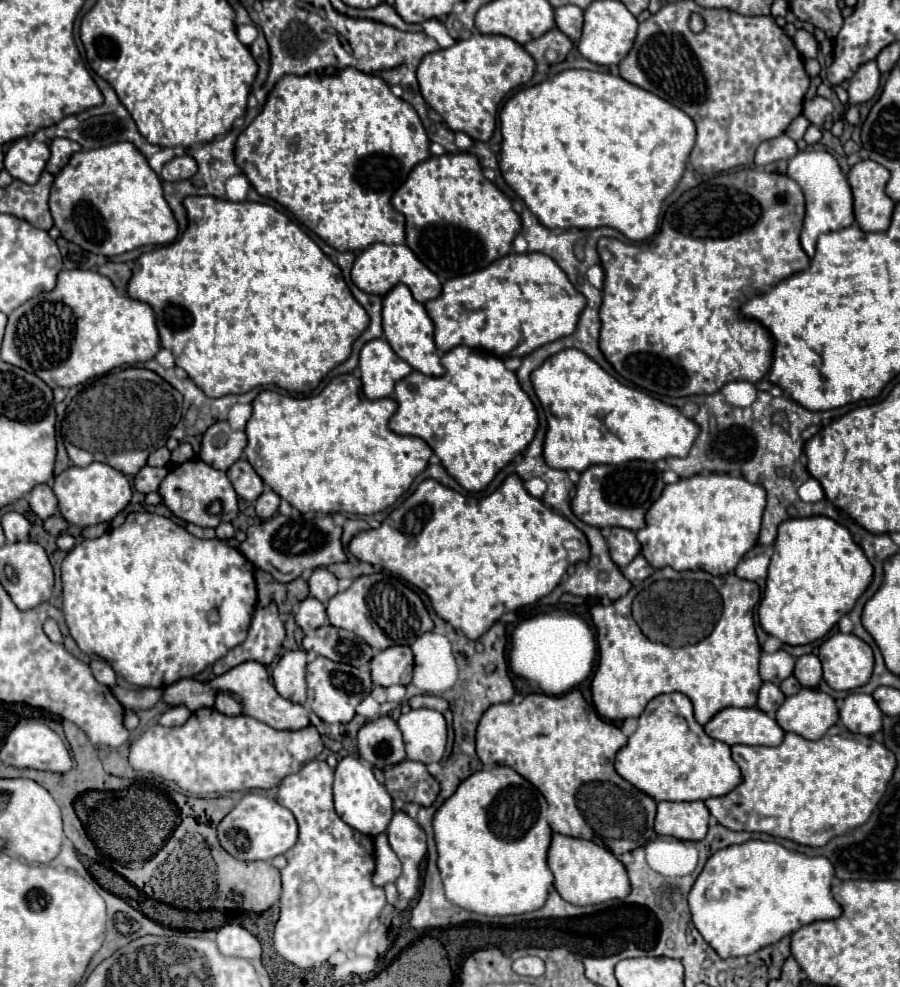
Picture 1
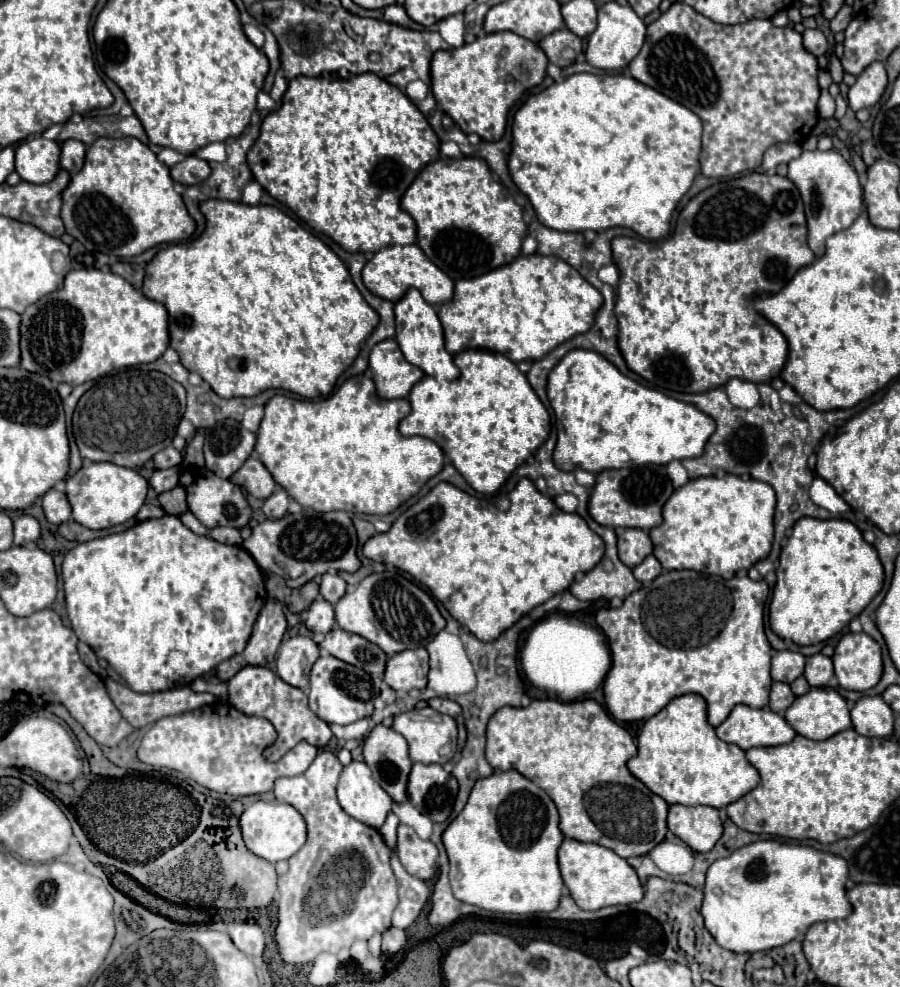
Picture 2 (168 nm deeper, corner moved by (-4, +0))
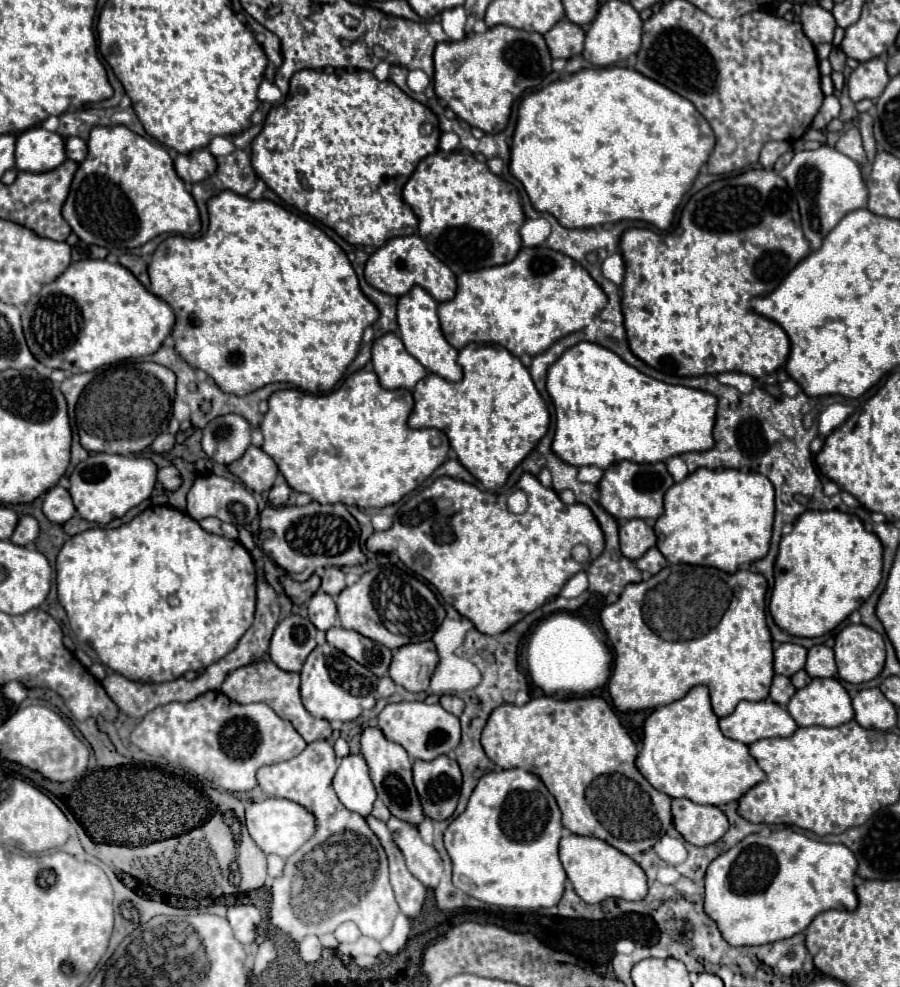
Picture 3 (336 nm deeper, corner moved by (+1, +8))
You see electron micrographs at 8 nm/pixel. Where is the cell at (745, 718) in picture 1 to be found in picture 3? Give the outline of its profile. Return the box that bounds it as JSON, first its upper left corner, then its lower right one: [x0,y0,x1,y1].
[719,700,797,744]

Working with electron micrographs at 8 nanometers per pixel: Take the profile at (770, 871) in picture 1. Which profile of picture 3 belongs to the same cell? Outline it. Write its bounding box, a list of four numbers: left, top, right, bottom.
[705,828,859,946]

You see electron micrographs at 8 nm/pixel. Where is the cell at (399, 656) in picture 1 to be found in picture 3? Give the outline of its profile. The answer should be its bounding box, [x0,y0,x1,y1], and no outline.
[389,640,439,692]

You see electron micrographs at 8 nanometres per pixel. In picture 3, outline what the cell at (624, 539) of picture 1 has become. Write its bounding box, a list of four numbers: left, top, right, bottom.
[619,520,657,560]

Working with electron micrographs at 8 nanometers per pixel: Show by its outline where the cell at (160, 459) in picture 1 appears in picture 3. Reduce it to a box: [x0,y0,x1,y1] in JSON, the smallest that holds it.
[151,434,175,452]

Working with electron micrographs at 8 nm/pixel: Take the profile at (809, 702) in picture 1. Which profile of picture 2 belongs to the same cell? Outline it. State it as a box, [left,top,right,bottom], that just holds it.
[784,688,852,740]

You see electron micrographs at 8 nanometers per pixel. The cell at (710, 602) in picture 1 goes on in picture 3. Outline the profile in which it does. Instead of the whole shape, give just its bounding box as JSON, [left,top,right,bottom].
[601,566,773,718]

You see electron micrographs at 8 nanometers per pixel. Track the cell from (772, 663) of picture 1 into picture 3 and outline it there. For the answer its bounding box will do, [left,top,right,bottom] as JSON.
[775,644,807,676]

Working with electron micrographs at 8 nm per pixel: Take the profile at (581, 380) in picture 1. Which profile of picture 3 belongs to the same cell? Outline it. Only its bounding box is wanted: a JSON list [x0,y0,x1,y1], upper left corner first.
[547,342,717,470]

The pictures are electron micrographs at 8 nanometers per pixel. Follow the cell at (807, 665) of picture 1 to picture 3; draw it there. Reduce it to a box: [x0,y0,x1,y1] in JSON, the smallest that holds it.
[805,644,837,678]

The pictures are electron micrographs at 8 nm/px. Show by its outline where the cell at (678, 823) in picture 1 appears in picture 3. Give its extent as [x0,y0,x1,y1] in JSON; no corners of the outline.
[673,798,729,846]

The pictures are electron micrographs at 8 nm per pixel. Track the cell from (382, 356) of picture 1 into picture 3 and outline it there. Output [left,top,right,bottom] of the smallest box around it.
[373,332,427,390]

